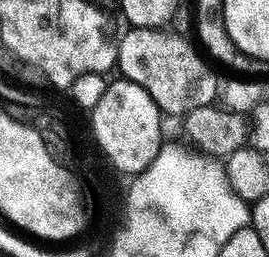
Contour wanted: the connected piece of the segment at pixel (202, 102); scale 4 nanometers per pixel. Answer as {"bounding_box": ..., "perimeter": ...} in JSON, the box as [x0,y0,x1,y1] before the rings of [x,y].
{"bounding_box":[116,26,220,116],"perimeter":[[[136,26],[127,31],[127,34],[116,42],[117,73],[132,80],[132,84],[140,84],[140,88],[144,88],[148,96],[152,96],[163,115],[185,116],[196,108],[211,105],[219,97],[220,81],[218,82],[217,76],[214,75],[215,67],[203,57],[199,47],[191,39],[190,43],[188,39],[173,34],[173,29],[170,28],[153,30]]]}

